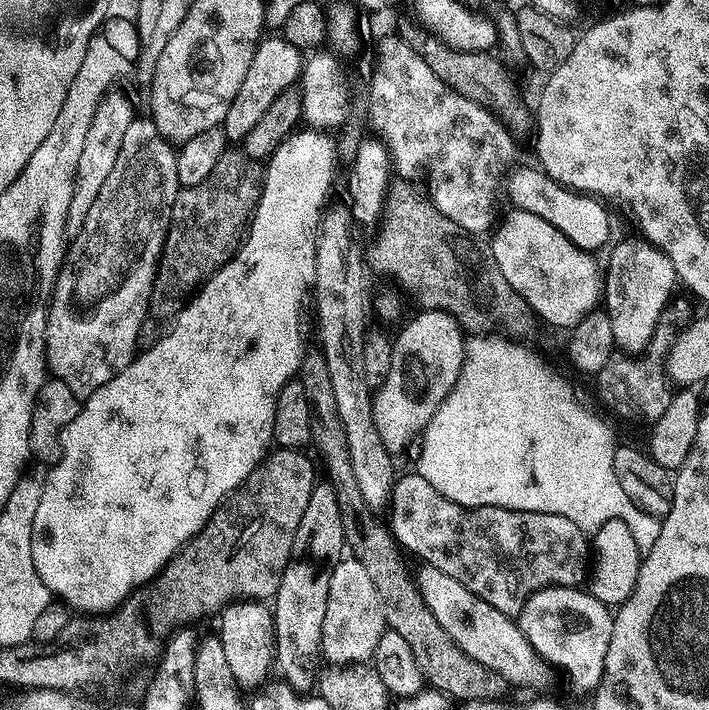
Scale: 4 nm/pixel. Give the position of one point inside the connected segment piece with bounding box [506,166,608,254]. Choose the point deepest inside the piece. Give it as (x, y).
(581, 218)

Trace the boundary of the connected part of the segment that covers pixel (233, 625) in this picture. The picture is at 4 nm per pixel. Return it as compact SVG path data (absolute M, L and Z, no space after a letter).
M237 600L219 613L219 620L218 635L226 649L230 671L234 673L241 689L257 689L273 675L276 662L276 631L271 607L258 600Z

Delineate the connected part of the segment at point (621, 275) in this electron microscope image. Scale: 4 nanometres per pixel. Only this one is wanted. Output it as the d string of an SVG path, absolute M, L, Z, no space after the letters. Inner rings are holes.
M643 238L624 240L612 250L602 278L602 304L610 318L615 345L627 352L645 351L656 332L656 324L673 297L678 277L664 251Z

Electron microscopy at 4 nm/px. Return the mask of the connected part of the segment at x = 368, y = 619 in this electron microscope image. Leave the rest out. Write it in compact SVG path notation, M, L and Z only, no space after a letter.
M354 558L341 559L330 574L330 594L326 598L326 618L322 618L320 651L332 664L363 664L371 661L378 638L386 630L382 598L374 590L374 581L366 574L362 562Z

